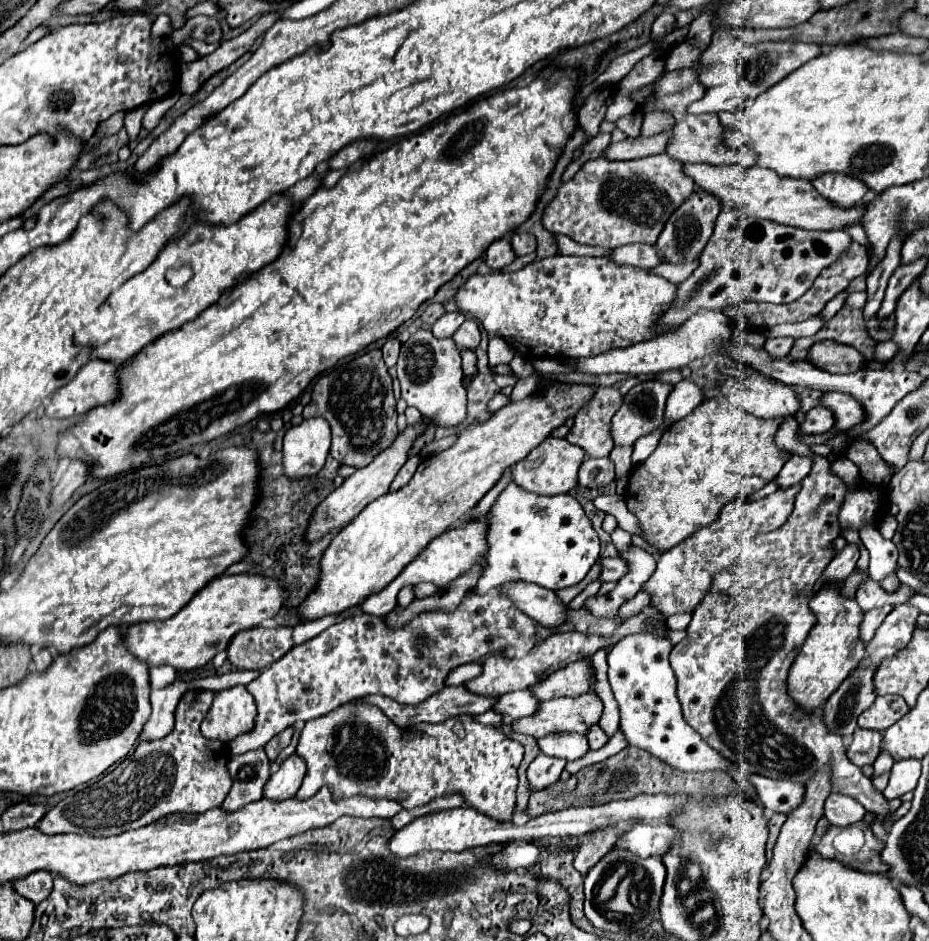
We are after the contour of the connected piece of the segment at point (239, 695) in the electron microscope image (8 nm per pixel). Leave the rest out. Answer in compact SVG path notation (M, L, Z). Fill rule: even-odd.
M237 685L215 695L207 717L201 723L201 733L207 739L229 743L237 735L255 727L255 715L257 707L253 695L245 689L245 685Z

